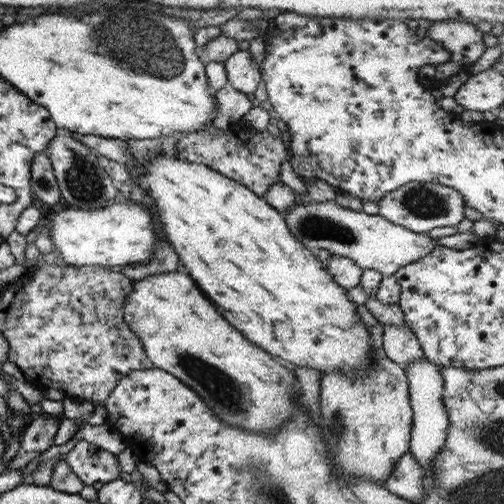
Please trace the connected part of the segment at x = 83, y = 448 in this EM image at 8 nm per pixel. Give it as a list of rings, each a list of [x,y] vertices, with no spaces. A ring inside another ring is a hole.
[[[85,440],[77,441],[63,459],[84,485],[91,485],[93,482],[105,484],[123,477],[116,455],[96,448]]]

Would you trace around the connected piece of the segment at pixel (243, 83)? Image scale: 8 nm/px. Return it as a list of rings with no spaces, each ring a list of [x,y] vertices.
[[[238,50],[224,60],[227,82],[239,92],[253,93],[259,84],[261,73],[249,51]]]

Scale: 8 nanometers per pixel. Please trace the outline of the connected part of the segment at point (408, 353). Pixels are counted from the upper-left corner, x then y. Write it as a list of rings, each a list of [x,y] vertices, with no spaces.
[[[385,325],[382,328],[382,347],[385,356],[402,368],[415,359],[423,359],[420,344],[413,334],[403,325]]]

